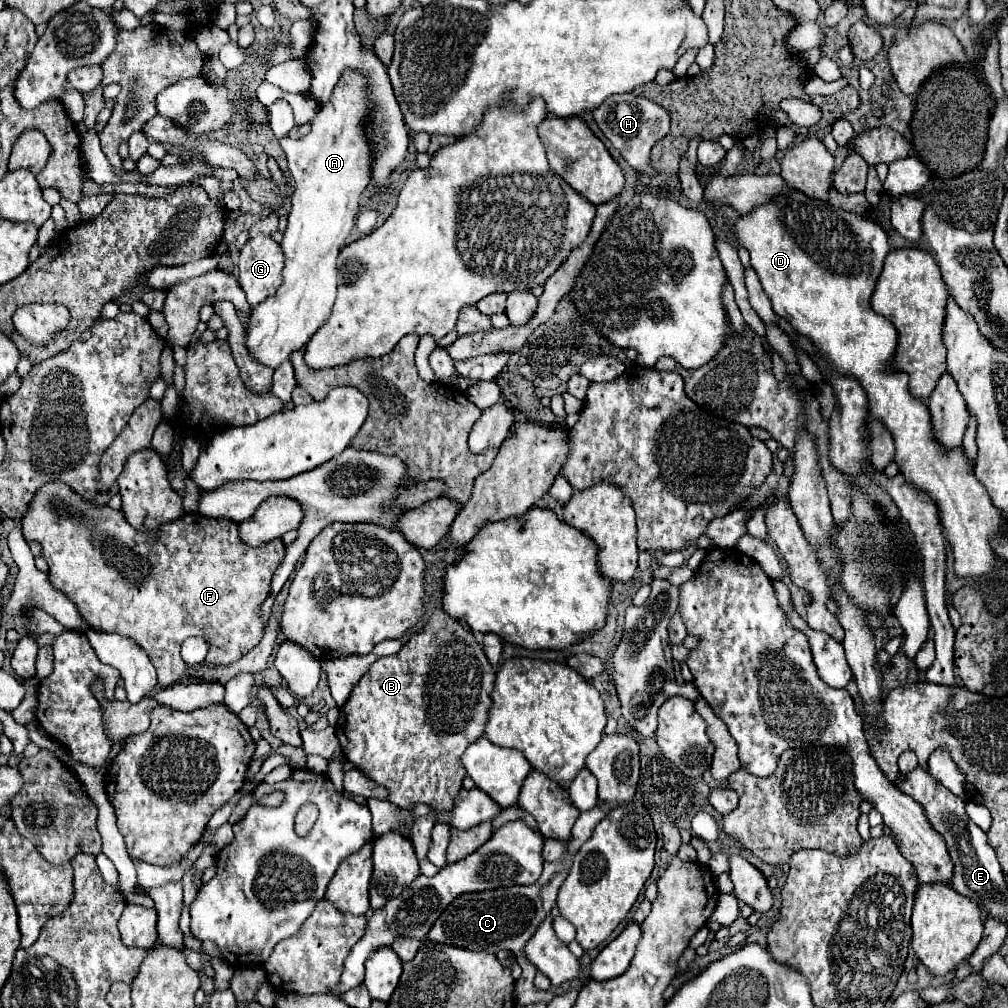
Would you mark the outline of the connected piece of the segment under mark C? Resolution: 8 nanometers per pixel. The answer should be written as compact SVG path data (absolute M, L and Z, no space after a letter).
M592 808L588 812L582 812L580 818L576 820L574 828L572 828L572 842L570 842L570 856L558 864L544 864L544 874L542 878L532 884L532 886L510 886L510 888L496 888L496 890L486 890L486 892L470 892L470 894L462 894L458 896L444 912L442 916L434 922L432 930L428 932L428 940L432 942L440 942L440 944L448 944L448 946L460 946L466 950L484 950L490 954L496 954L498 950L508 950L514 954L516 962L522 968L522 976L516 980L516 1002L518 1004L538 1004L538 1002L550 1002L554 998L552 990L536 990L532 980L536 974L536 968L526 960L526 956L522 956L522 948L526 946L526 940L530 940L530 936L538 930L538 924L542 924L542 920L550 914L550 910L556 904L556 894L558 888L562 886L564 878L570 872L570 864L572 864L572 856L580 850L580 846L590 838L592 830L596 828L596 824L604 818L604 812L600 812L598 808Z

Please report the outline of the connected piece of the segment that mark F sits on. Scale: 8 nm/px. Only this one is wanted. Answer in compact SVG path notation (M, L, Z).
M46 484L40 488L22 518L22 532L28 542L38 540L42 544L52 586L76 604L80 616L92 630L122 634L146 650L158 672L158 688L196 680L194 672L198 666L186 664L180 656L186 638L198 636L206 640L208 654L202 664L208 666L228 666L262 640L266 628L260 616L262 604L270 596L270 580L284 560L284 544L280 538L254 548L240 540L236 522L206 518L198 512L162 524L156 534L148 530L138 532L126 522L122 510L112 510L110 506L96 508L66 484Z

